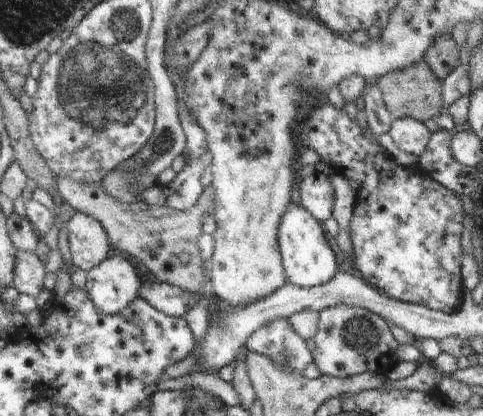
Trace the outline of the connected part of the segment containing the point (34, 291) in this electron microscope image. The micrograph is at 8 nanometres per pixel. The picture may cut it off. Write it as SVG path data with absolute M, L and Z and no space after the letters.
M16 252L12 287L19 293L37 298L45 290L44 270L45 266L35 254Z

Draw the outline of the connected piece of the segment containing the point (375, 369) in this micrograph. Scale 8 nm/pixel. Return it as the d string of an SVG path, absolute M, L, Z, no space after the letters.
M338 305L324 308L318 313L318 331L314 336L314 350L312 350L313 363L318 371L325 376L338 379L346 379L370 371L371 373L384 375L389 371L396 361L395 349L399 344L391 335L390 328L376 314L370 310L349 305Z

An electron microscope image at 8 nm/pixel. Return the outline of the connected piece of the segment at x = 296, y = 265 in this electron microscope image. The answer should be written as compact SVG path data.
M288 204L282 222L278 226L278 245L287 283L300 287L316 287L332 281L339 272L335 253L330 247L324 226L318 223L299 204Z

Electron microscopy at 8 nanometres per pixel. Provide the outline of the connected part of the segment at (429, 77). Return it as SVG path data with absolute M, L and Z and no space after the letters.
M416 62L404 70L394 70L378 78L377 86L382 92L384 106L394 119L412 118L419 122L437 118L443 113L442 90L443 80L438 80L428 68L426 62Z

